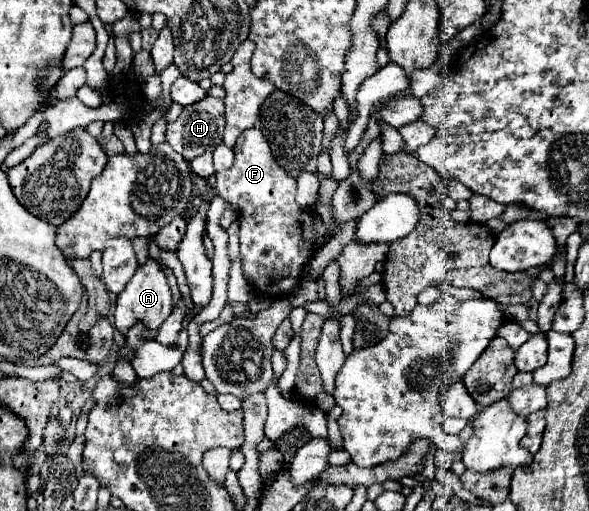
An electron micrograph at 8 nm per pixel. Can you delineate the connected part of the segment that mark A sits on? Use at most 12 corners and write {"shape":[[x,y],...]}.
{"shape":[[156,259],[138,265],[116,299],[126,333],[144,321],[150,337],[172,313],[172,291]]}

